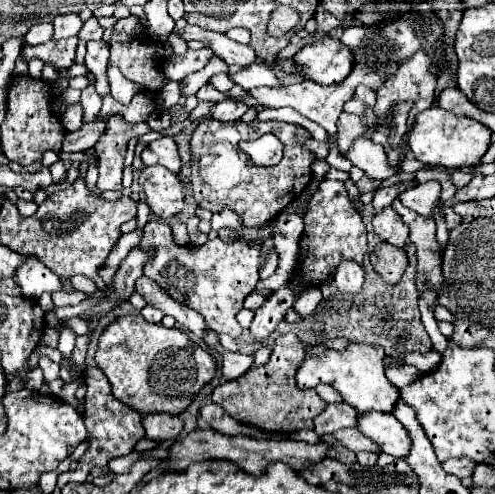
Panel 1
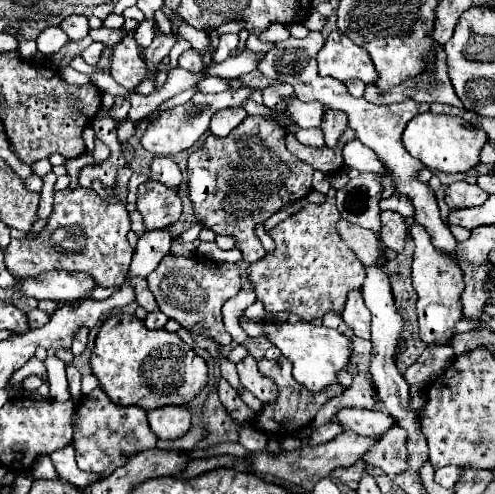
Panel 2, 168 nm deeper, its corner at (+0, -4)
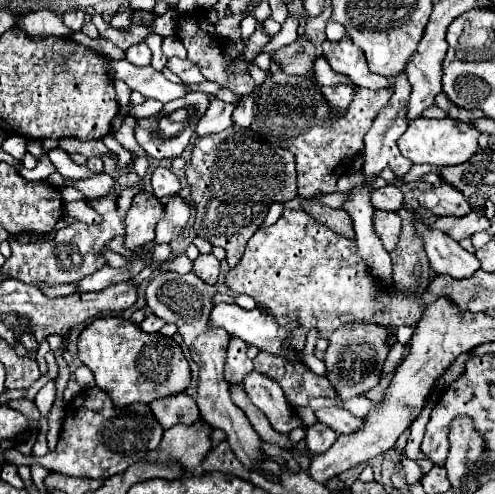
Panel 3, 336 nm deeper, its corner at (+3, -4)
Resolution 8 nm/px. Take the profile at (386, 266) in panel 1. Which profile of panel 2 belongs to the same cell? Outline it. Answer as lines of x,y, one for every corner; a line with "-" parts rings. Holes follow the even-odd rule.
341,218
337,222
337,232
365,266
371,266
371,262
379,262
381,240
375,234
371,234
371,230
363,230
361,226
355,226

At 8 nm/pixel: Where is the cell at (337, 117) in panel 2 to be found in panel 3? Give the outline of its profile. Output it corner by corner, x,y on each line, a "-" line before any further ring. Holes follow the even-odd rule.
324,86
324,88
320,88
320,94
328,102
332,116
344,114
344,110
348,110
348,106
352,102
352,96
354,96
350,86
330,86
330,88

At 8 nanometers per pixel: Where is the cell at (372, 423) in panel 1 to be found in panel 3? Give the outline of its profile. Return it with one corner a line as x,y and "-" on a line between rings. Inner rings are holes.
320,408
316,410
316,418
326,424
332,426
332,430
336,434
352,434
354,430
360,430
360,426
364,426
364,418
358,418
342,408

